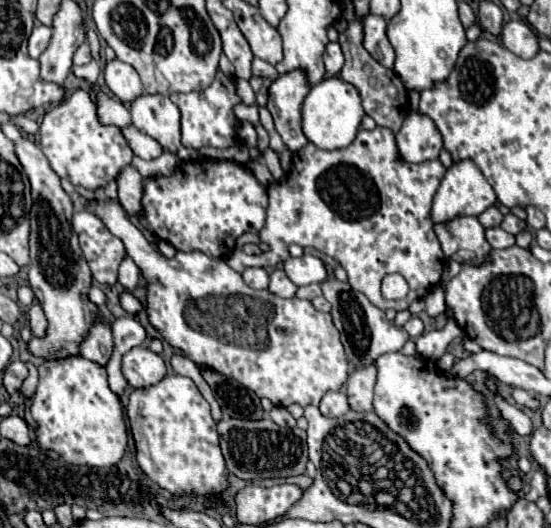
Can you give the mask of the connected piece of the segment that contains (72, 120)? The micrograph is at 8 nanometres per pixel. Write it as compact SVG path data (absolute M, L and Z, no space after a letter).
M83 88L73 90L59 106L45 112L39 126L39 140L51 168L73 186L83 186L87 190L107 186L133 160L133 152L121 134L121 128L99 122L97 102L91 92Z

